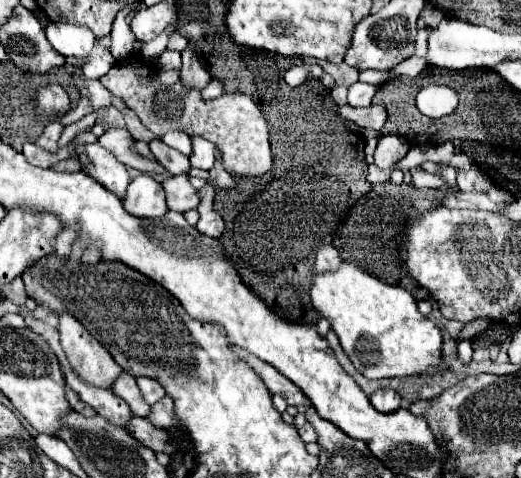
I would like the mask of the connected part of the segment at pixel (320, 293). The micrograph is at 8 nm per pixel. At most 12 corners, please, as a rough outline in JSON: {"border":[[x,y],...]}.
{"border":[[343,263],[315,275],[367,379],[433,375],[441,331],[409,291]]}

